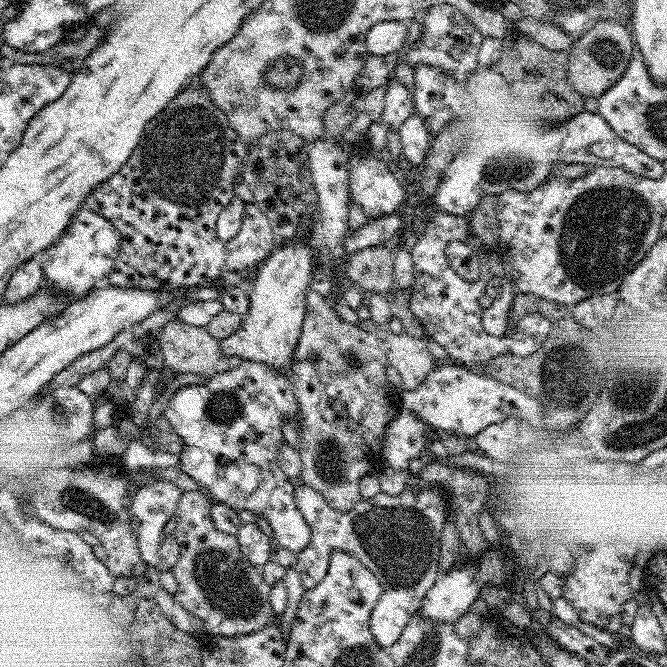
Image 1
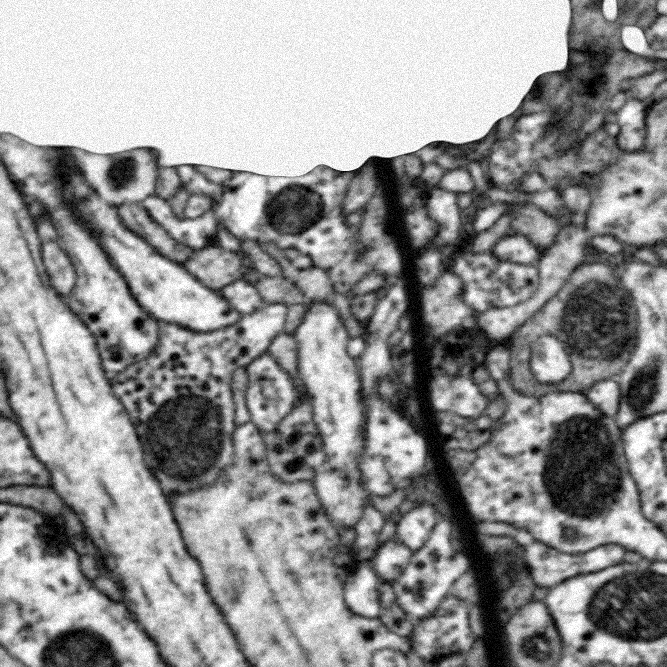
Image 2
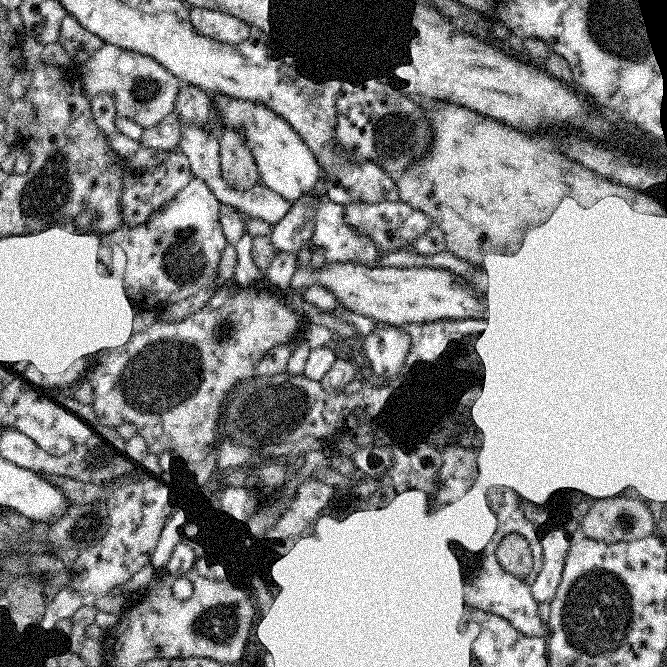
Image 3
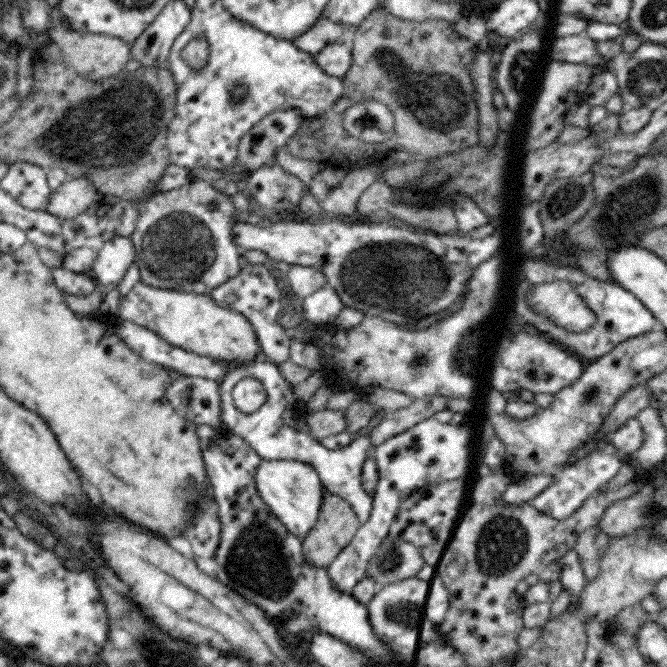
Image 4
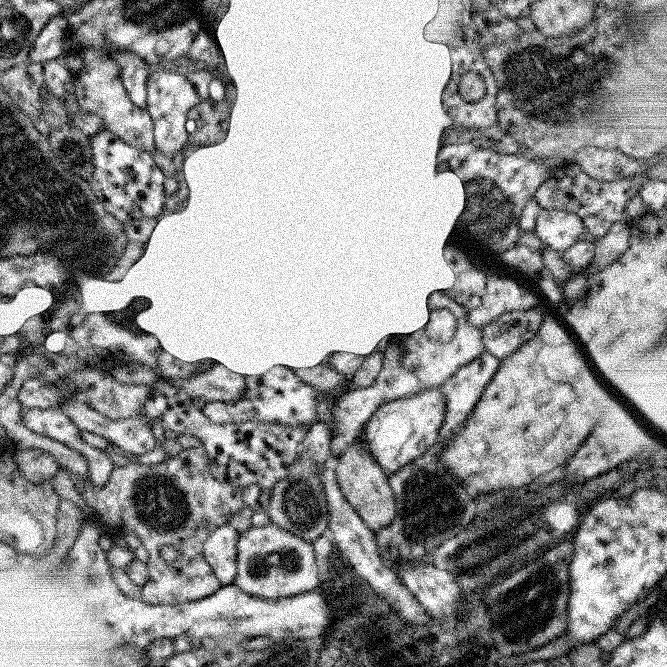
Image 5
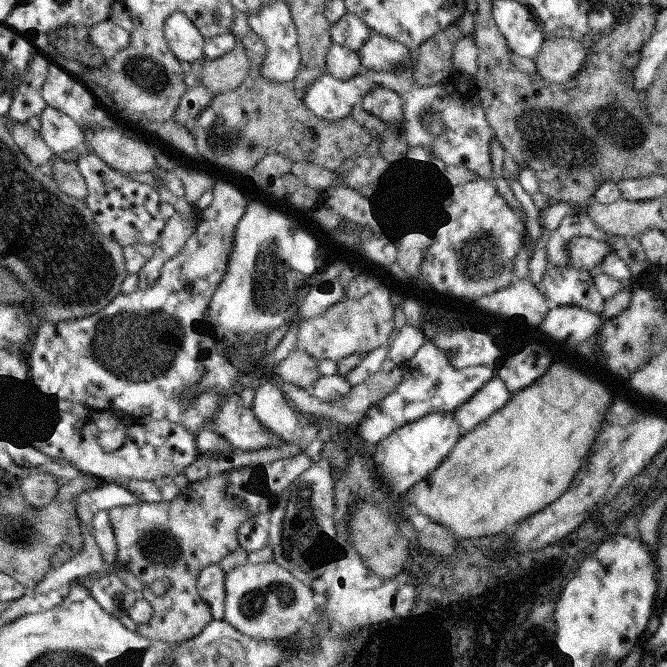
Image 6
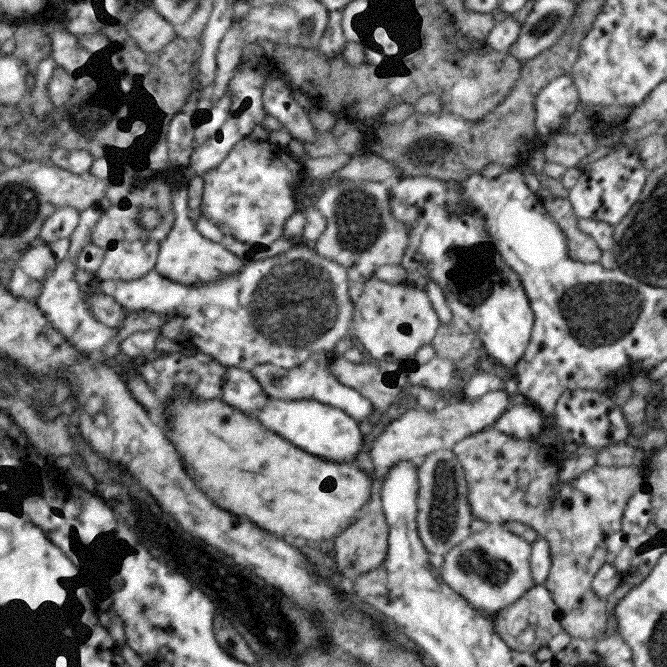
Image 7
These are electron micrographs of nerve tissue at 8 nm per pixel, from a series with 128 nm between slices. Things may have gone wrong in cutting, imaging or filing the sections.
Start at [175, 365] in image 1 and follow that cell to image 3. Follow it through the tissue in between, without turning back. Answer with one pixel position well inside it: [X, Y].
[239, 169]

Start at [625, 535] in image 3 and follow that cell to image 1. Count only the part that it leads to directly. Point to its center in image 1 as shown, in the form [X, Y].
[595, 62]

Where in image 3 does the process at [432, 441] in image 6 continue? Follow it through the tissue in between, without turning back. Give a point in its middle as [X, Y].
[287, 165]

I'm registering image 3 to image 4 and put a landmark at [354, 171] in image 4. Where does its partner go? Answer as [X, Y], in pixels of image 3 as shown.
[334, 500]

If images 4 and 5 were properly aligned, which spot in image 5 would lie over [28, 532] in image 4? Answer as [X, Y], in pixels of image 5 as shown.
[663, 468]

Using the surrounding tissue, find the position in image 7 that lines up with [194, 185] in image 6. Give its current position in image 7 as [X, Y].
[538, 166]

